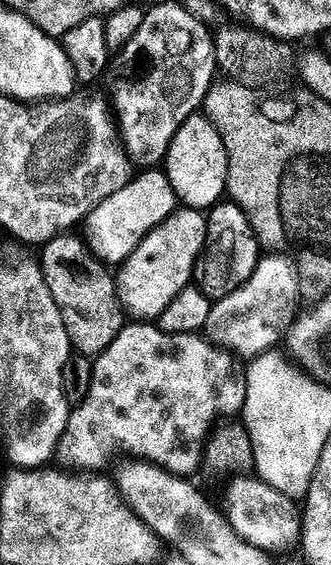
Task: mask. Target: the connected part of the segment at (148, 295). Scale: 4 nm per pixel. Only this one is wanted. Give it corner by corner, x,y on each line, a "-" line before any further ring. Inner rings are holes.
204,212
198,217
181,217
181,221
173,220
173,225
161,222
157,227
161,233
153,229
138,247
141,253
137,257
130,255
133,261
127,258
120,266
116,274
117,296
121,298
121,304
141,319
153,319
166,309
166,305
173,300
185,286
193,281
193,268
197,266
197,259
205,250
205,236
209,230
209,223

